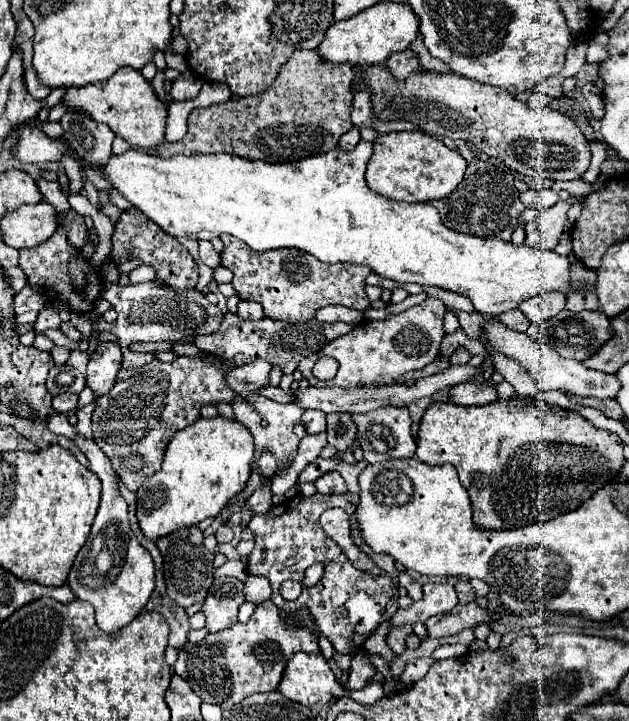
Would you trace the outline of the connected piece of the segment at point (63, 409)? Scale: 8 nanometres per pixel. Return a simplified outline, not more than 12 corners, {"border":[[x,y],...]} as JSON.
{"border":[[60,393],[52,399],[56,413],[70,413],[78,407],[78,395]]}

